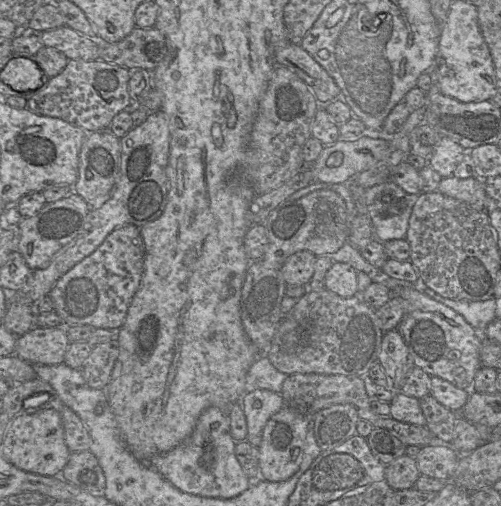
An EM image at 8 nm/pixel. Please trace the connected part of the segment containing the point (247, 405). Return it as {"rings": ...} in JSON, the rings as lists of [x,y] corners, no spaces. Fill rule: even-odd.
{"rings":[[[266,389],[245,393],[241,406],[247,422],[247,441],[258,447],[267,421],[286,405],[282,395]]]}

